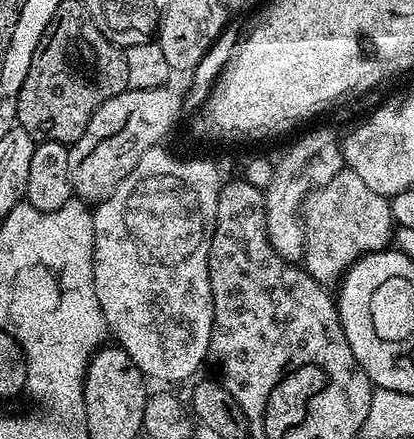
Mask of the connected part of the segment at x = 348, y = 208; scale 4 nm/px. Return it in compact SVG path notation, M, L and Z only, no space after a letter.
M349 170L336 174L336 178L332 178L332 182L314 189L306 197L302 204L302 225L306 231L306 250L304 253L306 273L317 284L323 286L337 285L346 275L346 271L362 256L367 256L370 252L389 249L396 229L396 223L390 209L390 200L368 190L364 178L360 178L360 174Z

